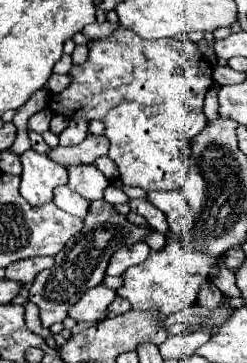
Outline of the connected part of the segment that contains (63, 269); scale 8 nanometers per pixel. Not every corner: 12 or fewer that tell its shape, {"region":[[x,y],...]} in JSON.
{"region":[[105,200],[29,288],[43,328],[103,282],[115,250],[145,240]]}

